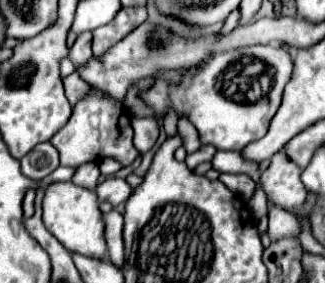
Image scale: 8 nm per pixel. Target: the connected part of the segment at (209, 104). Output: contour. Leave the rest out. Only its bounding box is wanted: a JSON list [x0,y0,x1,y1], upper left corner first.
[139,44,293,150]

